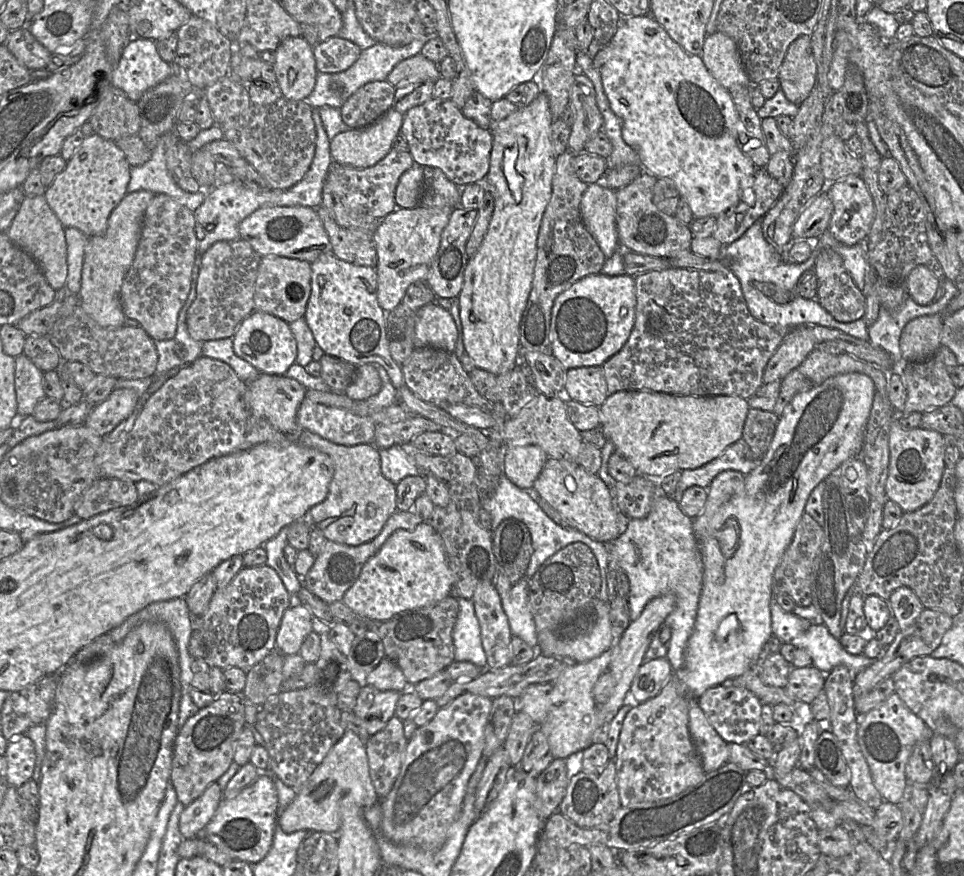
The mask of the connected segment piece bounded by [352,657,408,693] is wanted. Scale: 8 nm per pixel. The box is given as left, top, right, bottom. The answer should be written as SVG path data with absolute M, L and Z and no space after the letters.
M386 657L369 673L359 673L358 670L352 668L352 677L352 680L358 682L361 688L373 686L380 691L400 693L408 689L408 683L402 670Z

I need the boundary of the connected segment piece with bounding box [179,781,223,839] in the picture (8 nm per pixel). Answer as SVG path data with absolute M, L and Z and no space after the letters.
M215 781L204 790L202 795L185 806L179 817L179 831L183 839L200 837L223 798L222 792Z

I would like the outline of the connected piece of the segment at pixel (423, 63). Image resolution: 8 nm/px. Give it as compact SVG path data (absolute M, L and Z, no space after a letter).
M419 53L396 65L389 73L387 81L398 88L419 81L436 82L439 78L438 65Z

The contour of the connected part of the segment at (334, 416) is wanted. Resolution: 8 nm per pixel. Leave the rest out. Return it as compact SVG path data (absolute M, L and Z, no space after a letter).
M304 399L296 415L300 429L319 435L335 444L355 446L373 444L376 424L348 410Z

